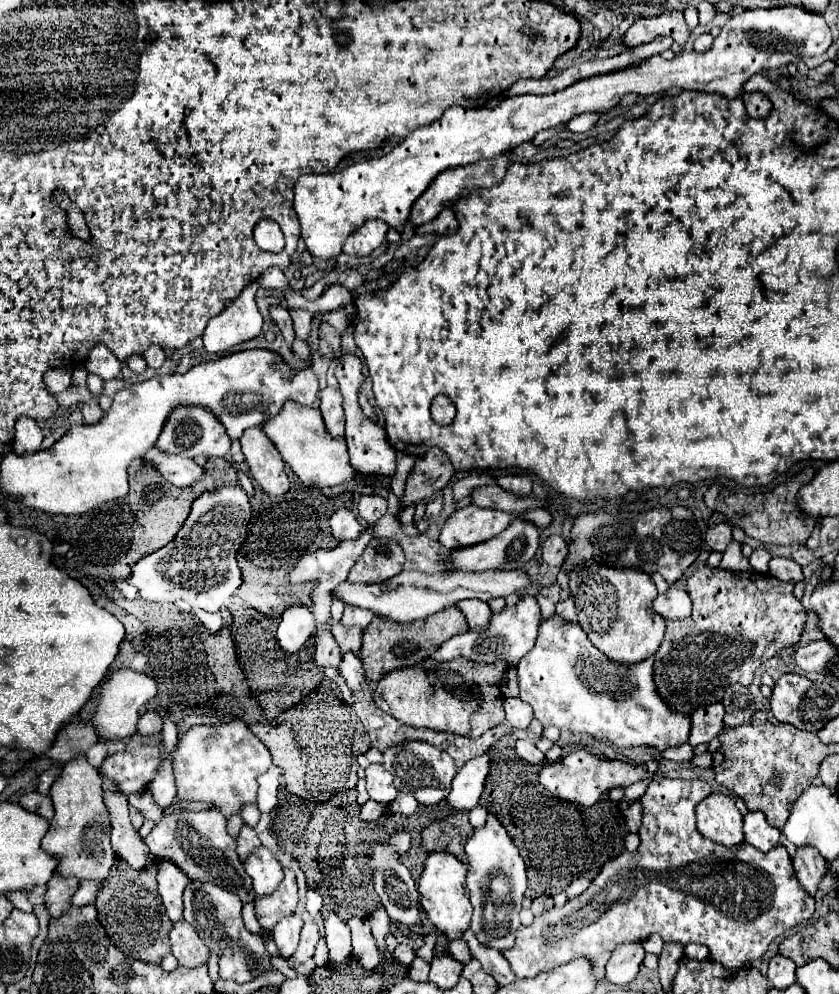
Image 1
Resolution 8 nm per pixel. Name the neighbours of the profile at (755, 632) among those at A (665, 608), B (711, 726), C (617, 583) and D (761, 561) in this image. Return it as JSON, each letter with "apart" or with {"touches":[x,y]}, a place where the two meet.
{"A":{"touches":[690,612]},"B":{"touches":[704,706]},"C":{"touches":[662,639]},"D":{"touches":[761,571]}}

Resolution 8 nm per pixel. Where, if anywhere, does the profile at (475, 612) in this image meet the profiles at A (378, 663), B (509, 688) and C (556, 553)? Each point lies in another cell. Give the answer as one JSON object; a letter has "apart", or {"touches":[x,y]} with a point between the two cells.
{"A":{"touches":[464,615]},"B":"apart","C":"apart"}

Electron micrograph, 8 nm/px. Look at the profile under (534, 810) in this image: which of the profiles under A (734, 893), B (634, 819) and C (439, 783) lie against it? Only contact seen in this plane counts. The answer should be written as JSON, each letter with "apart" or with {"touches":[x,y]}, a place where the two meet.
{"A":{"touches":[606,862]},"B":{"touches":[624,819]},"C":"apart"}

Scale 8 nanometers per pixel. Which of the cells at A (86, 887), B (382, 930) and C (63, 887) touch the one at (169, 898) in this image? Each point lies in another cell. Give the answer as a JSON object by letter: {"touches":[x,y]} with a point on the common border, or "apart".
{"A":"apart","B":"apart","C":"apart"}

